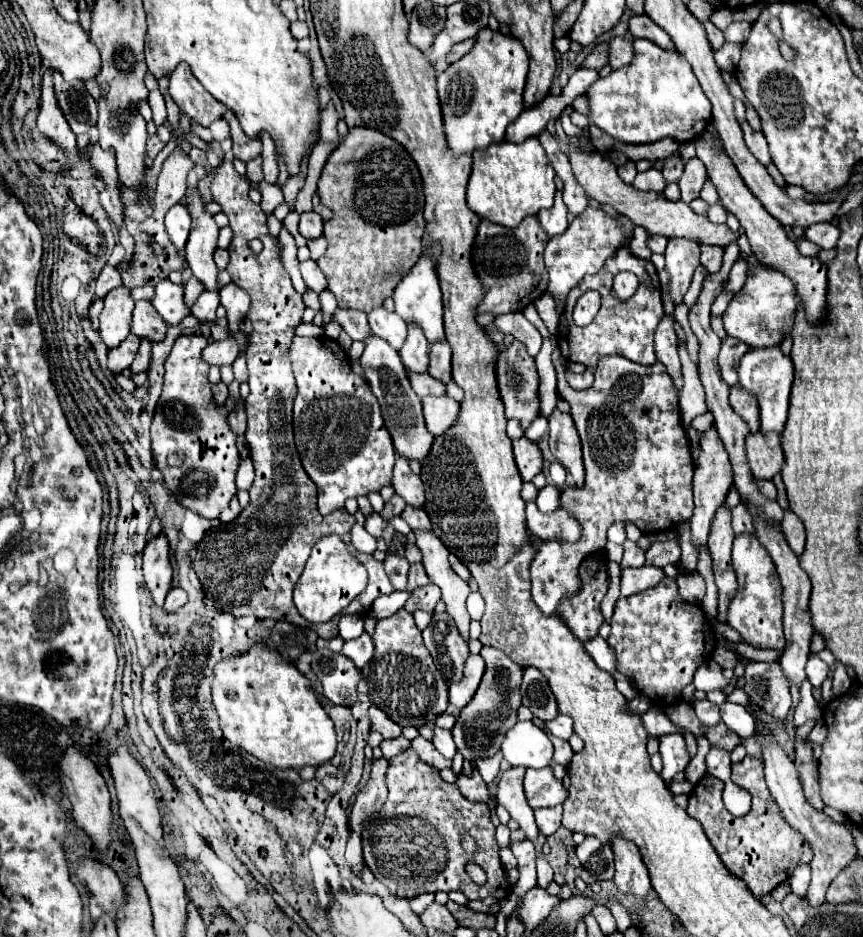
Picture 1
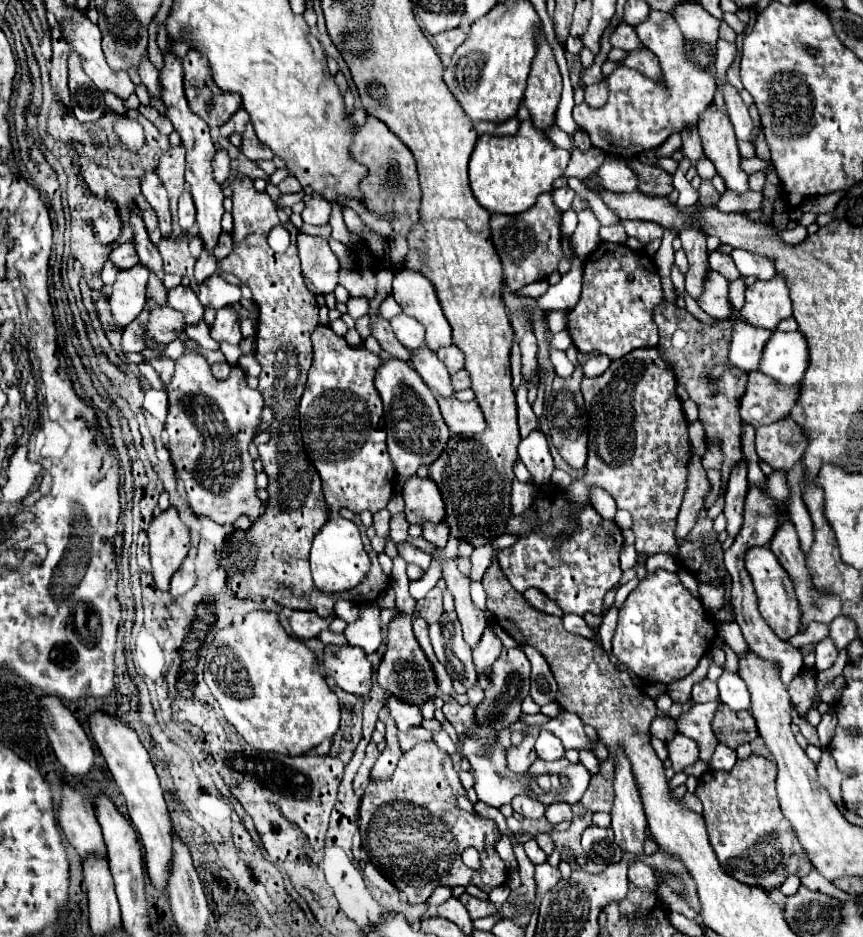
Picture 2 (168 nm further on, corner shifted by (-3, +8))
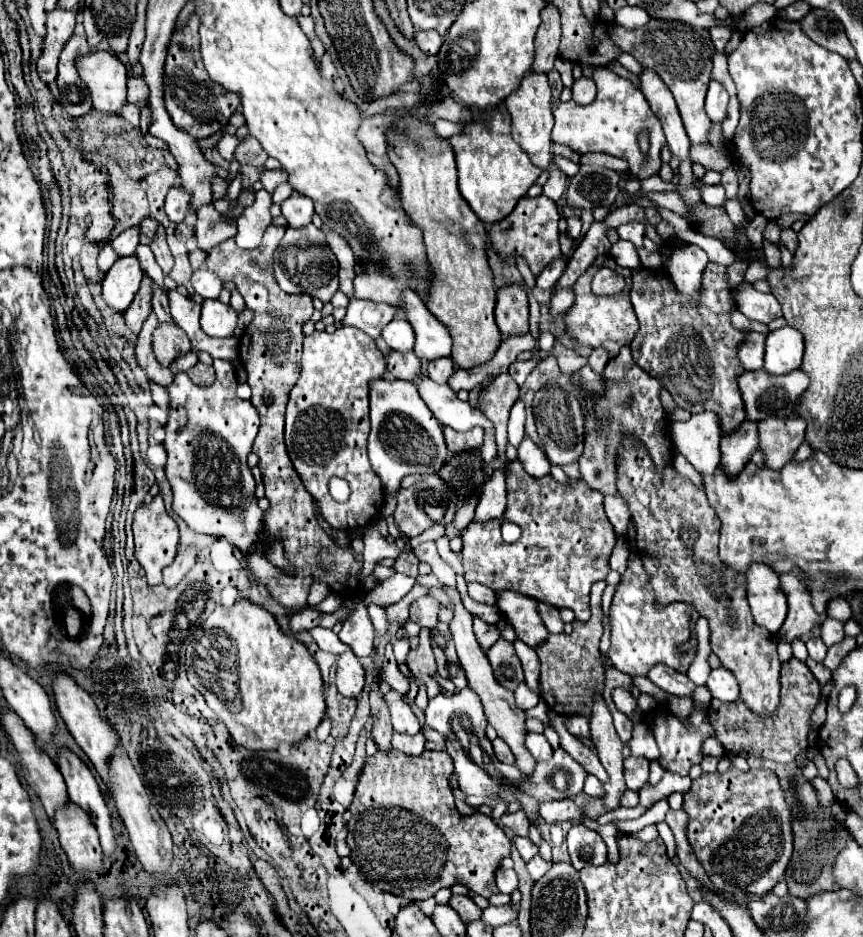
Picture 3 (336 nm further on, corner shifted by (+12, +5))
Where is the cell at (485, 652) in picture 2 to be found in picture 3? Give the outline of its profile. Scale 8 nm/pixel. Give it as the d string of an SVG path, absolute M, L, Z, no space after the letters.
M474 617L474 635L476 635L476 641L480 643L482 651L488 651L500 637L500 633L494 625L488 625L478 617Z

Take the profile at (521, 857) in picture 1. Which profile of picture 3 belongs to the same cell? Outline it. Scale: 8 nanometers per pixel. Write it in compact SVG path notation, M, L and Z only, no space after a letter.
M514 837L512 843L514 843L514 847L518 849L518 853L524 861L530 861L538 853L538 847L528 837Z

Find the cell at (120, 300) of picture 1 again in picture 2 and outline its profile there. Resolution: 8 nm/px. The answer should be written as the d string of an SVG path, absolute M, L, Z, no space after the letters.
M143 264L119 272L113 284L113 294L109 296L111 312L117 326L127 326L143 310L147 280L149 280L149 268Z

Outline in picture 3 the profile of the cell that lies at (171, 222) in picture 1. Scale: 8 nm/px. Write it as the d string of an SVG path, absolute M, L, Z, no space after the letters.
M172 187L166 195L164 209L172 223L182 223L188 213L188 195L184 195L184 191L180 191L180 187Z

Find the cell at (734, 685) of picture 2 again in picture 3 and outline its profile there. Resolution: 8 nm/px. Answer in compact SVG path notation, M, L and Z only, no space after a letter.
M724 667L712 669L706 687L708 687L710 695L712 695L714 699L722 701L722 703L732 703L732 701L738 701L738 699L740 699L738 683L736 683L736 679L730 675L730 671L724 669Z

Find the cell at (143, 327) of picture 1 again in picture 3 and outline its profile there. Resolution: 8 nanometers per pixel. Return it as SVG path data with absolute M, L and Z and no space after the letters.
M158 323L152 333L152 351L160 365L168 367L174 357L188 353L190 349L190 339L176 323Z

